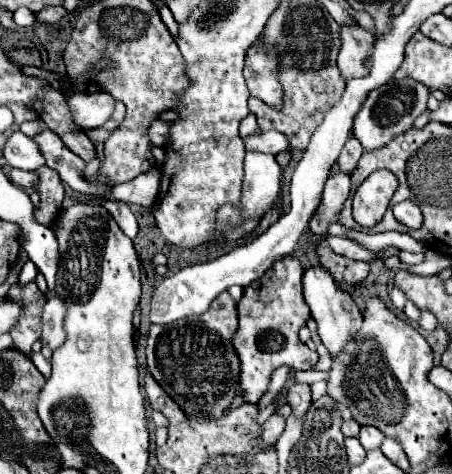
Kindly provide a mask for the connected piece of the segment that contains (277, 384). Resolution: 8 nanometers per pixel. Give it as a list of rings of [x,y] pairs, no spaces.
[[[281,366],[273,372],[273,375],[271,376],[271,386],[269,386],[267,394],[263,396],[263,400],[257,404],[257,406],[259,406],[259,410],[263,410],[263,408],[271,402],[271,398],[273,398],[279,390],[283,390],[283,388],[285,388],[285,384],[287,384],[289,376],[291,376],[291,368],[289,368],[289,366]]]

